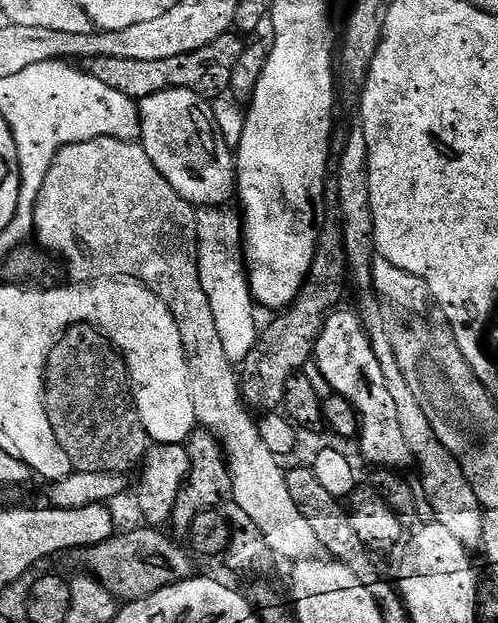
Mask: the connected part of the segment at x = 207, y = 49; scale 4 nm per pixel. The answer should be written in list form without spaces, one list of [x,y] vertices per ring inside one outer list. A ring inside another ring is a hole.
[[[227,33],[216,37],[202,49],[192,53],[180,53],[180,57],[168,57],[161,61],[127,61],[121,57],[96,57],[85,64],[91,80],[100,85],[108,85],[108,89],[116,89],[116,93],[124,93],[124,97],[141,101],[144,97],[152,97],[152,93],[164,93],[168,89],[188,89],[213,101],[225,96],[230,89],[232,73],[236,70],[236,61],[242,56],[243,40],[237,34]]]

